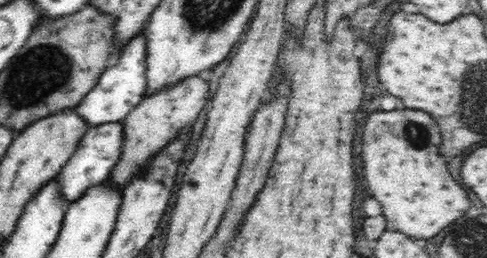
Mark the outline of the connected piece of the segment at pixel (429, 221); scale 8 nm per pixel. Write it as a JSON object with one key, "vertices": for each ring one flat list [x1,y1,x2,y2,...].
{"vertices":[[379,111,367,117,361,155,363,175,371,195,383,205,387,229,403,231,413,239,429,239,471,207,465,189,445,171,447,163,439,155,439,143,439,127,425,111]]}

